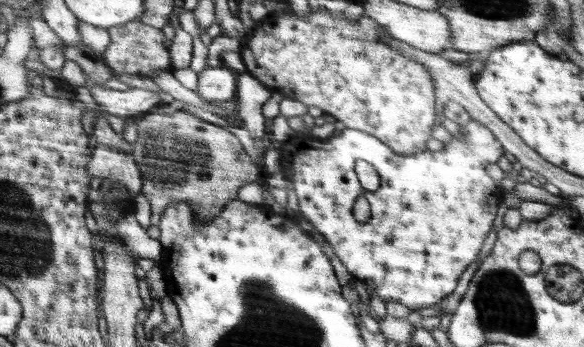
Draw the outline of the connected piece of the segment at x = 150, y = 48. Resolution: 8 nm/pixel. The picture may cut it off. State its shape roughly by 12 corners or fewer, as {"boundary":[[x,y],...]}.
{"boundary":[[141,21],[109,28],[115,75],[173,71],[168,42]]}

